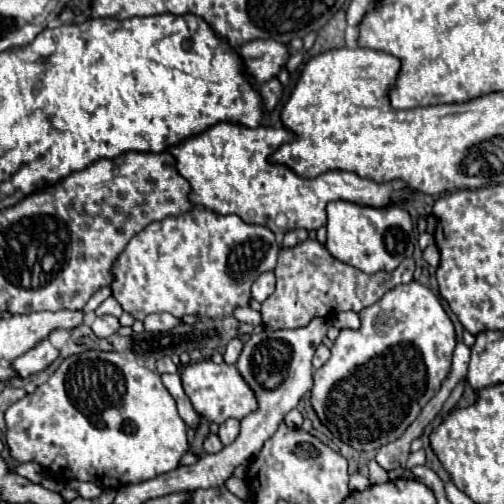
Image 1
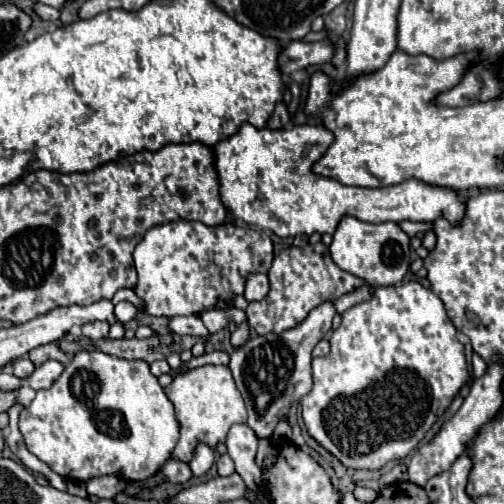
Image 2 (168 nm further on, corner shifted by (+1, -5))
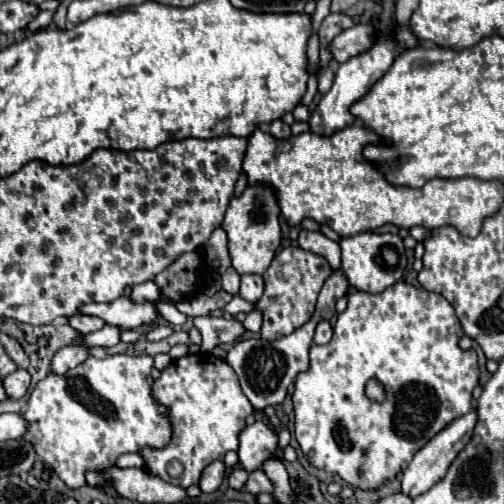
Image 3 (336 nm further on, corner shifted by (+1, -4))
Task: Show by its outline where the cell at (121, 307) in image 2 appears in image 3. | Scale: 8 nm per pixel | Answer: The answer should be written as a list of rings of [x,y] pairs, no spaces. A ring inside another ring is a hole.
[[[145,281],[145,283],[139,283],[133,287],[133,293],[131,293],[131,299],[135,303],[143,303],[143,301],[157,301],[161,295],[159,295],[159,287],[155,287],[153,281]]]

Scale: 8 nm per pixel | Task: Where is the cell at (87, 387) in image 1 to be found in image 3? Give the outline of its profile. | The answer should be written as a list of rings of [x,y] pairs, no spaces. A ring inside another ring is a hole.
[[[111,355],[111,357],[89,357],[79,367],[63,375],[47,375],[41,379],[29,395],[29,409],[23,415],[29,423],[25,439],[33,443],[37,455],[53,467],[57,477],[69,487],[83,487],[85,471],[99,471],[113,467],[117,457],[123,453],[137,453],[151,445],[155,449],[165,447],[171,437],[171,427],[165,409],[151,397],[151,367],[153,357],[149,355]]]

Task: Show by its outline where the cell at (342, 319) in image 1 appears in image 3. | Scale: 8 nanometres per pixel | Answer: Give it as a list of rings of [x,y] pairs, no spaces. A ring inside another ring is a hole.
[[[301,229],[301,233],[299,233],[299,245],[301,245],[305,251],[311,251],[311,253],[315,253],[315,255],[323,255],[333,269],[339,269],[339,267],[341,267],[339,243],[327,239],[323,233]]]

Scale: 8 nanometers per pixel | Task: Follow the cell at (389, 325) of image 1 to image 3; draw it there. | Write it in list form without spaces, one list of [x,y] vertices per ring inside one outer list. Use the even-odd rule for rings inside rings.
[[[399,281],[391,287],[387,287],[387,291],[381,291],[379,295],[371,295],[371,293],[363,293],[363,291],[351,291],[349,293],[349,303],[347,309],[343,313],[337,315],[335,327],[333,327],[333,339],[325,345],[311,345],[309,351],[309,369],[299,373],[295,377],[295,389],[291,395],[293,401],[293,411],[295,411],[295,439],[303,451],[303,455],[307,457],[307,461],[323,471],[335,473],[339,475],[345,483],[349,483],[355,489],[379,489],[385,481],[395,479],[395,475],[399,471],[403,471],[409,461],[413,459],[413,455],[425,445],[429,443],[431,437],[435,437],[439,431],[443,431],[443,427],[447,427],[451,421],[467,415],[469,411],[473,411],[473,389],[479,383],[479,365],[477,365],[477,353],[475,351],[463,351],[459,349],[457,341],[463,337],[463,329],[461,323],[455,315],[455,309],[451,307],[451,303],[447,303],[447,299],[443,299],[443,295],[431,293],[423,287],[413,287],[407,285],[405,281]],[[369,379],[379,379],[385,385],[387,391],[387,399],[383,403],[371,403],[365,395],[365,383]]]

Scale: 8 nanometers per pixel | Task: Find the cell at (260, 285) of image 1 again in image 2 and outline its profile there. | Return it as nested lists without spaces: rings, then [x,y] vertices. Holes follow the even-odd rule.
[[[251,274],[247,278],[247,284],[245,284],[245,300],[247,302],[263,300],[263,296],[267,296],[267,292],[269,292],[267,274]]]

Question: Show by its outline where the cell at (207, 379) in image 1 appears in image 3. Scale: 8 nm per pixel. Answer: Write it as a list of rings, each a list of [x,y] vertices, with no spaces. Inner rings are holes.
[[[211,353],[185,355],[177,361],[171,361],[169,367],[161,371],[159,379],[153,381],[151,397],[167,409],[171,441],[163,449],[143,447],[139,455],[143,457],[145,469],[149,473],[183,489],[199,485],[199,477],[209,463],[223,461],[225,453],[239,449],[239,431],[243,431],[247,417],[253,411],[251,403],[247,403],[247,397],[239,387],[239,379],[235,379],[235,371],[231,371],[223,359]],[[175,459],[183,463],[185,471],[181,477],[171,479],[165,469],[169,461]]]

